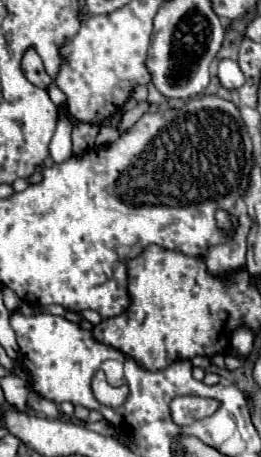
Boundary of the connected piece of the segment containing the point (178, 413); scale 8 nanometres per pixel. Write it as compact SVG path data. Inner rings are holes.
M187 395L187 397L177 397L171 403L171 413L173 413L173 421L177 425L191 425L197 419L209 417L219 409L219 401L217 399L207 399L207 397L195 397L195 395Z

